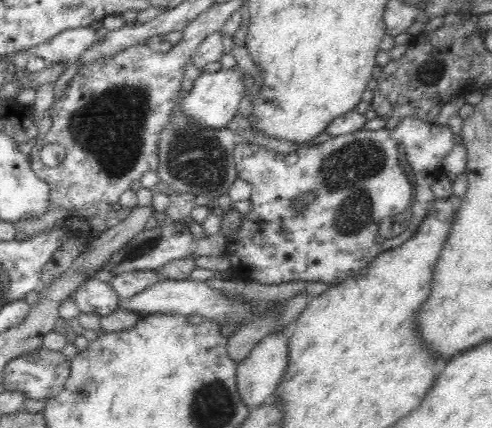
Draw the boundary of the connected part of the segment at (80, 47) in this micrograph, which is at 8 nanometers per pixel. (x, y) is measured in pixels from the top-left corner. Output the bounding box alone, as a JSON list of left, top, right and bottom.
[26,27,96,63]

